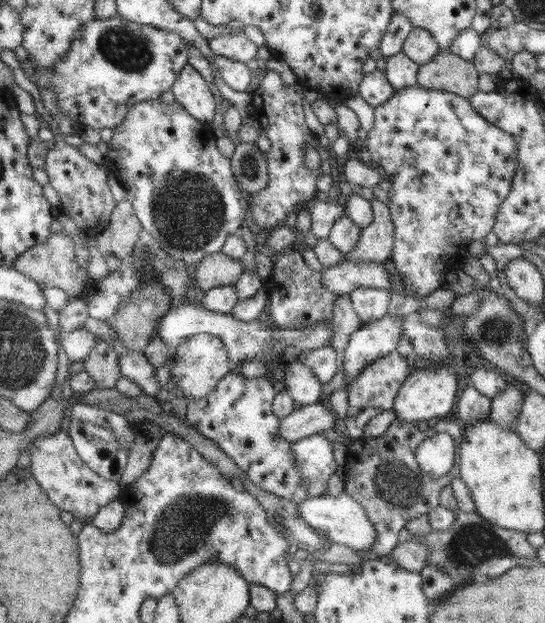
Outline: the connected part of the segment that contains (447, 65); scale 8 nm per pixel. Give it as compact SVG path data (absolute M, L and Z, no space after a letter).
M446 50L437 52L431 61L419 66L417 83L427 89L444 90L470 98L478 92L478 75L471 61Z

